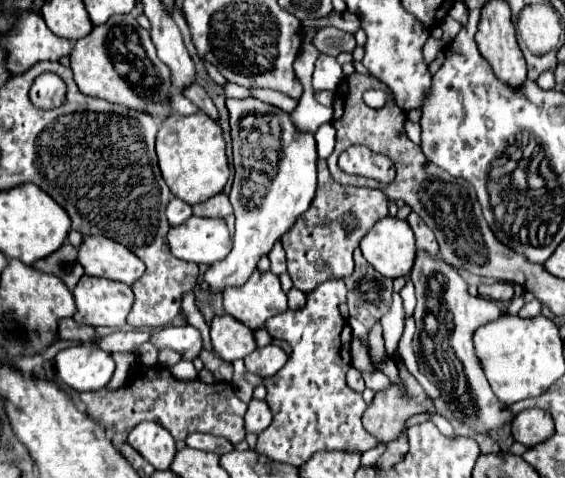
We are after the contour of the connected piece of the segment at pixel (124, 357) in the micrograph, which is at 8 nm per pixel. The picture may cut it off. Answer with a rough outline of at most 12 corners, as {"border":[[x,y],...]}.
{"border":[[114,353],[116,371],[108,383],[116,391],[130,377],[136,357]]}

